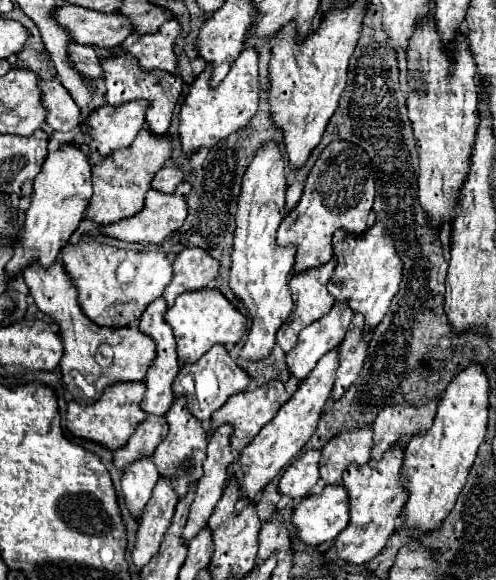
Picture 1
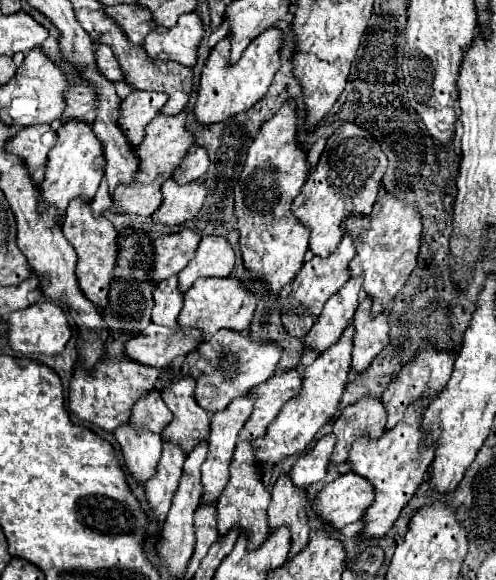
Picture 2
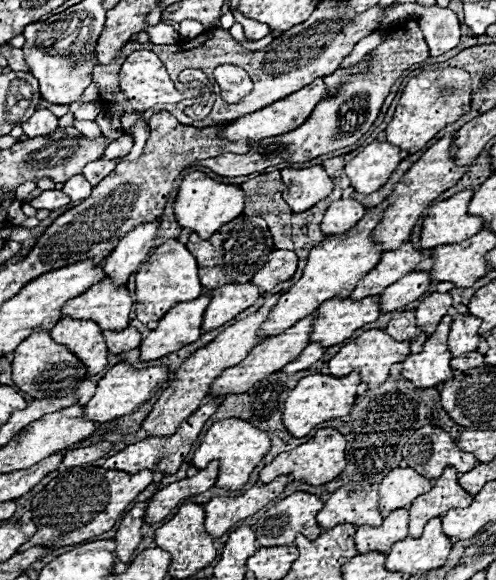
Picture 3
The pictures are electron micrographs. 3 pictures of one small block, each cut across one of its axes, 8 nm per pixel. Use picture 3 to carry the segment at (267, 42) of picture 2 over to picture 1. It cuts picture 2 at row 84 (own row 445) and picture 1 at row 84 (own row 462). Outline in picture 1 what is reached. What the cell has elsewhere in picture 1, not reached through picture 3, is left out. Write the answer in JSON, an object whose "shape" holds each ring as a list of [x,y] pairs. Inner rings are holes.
{"shape":[[[244,50],[232,64],[228,76],[216,88],[210,88],[208,80],[210,80],[210,66],[190,86],[190,92],[180,106],[178,138],[180,138],[180,148],[184,154],[194,154],[202,148],[210,150],[220,140],[226,140],[230,134],[234,134],[238,128],[244,128],[246,124],[250,124],[250,120],[258,108],[258,92],[260,92],[260,88],[258,88],[258,52]]]}

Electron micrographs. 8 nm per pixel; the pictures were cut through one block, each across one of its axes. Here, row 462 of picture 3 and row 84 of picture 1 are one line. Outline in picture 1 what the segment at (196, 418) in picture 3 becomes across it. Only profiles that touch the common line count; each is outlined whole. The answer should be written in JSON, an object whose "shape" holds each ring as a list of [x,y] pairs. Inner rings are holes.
{"shape":[[[120,54],[116,58],[102,58],[102,70],[104,70],[104,82],[106,82],[106,94],[104,94],[106,104],[122,106],[126,102],[144,98],[150,104],[146,110],[146,128],[156,136],[166,134],[172,112],[182,92],[182,78],[170,72],[144,72],[138,68],[138,62],[126,54]]]}

